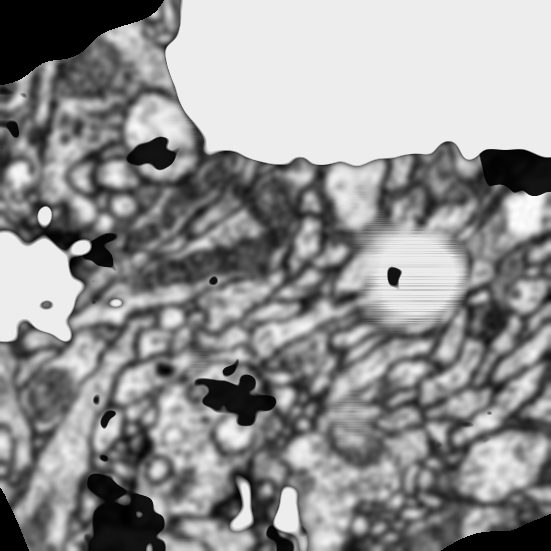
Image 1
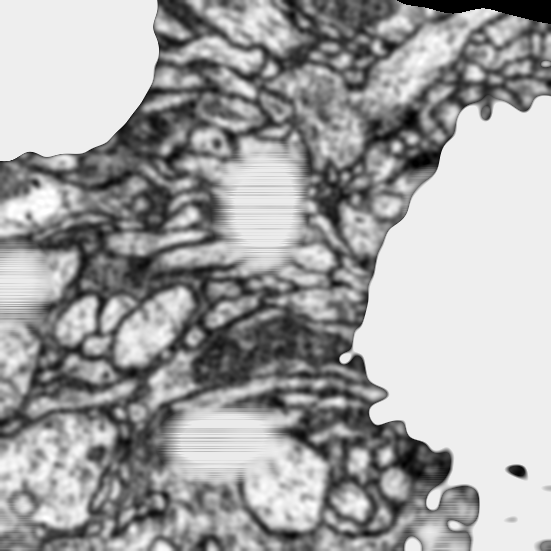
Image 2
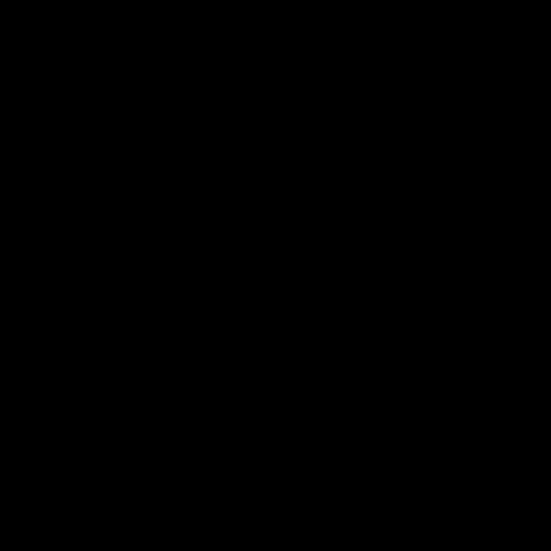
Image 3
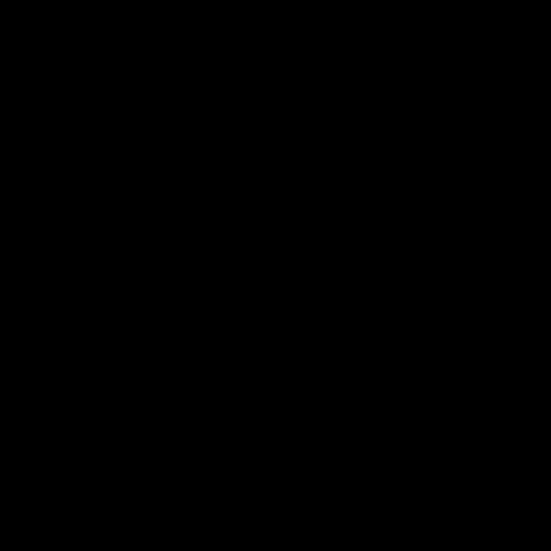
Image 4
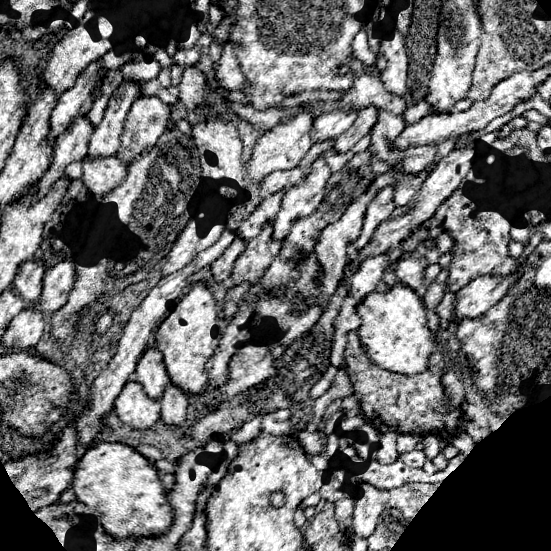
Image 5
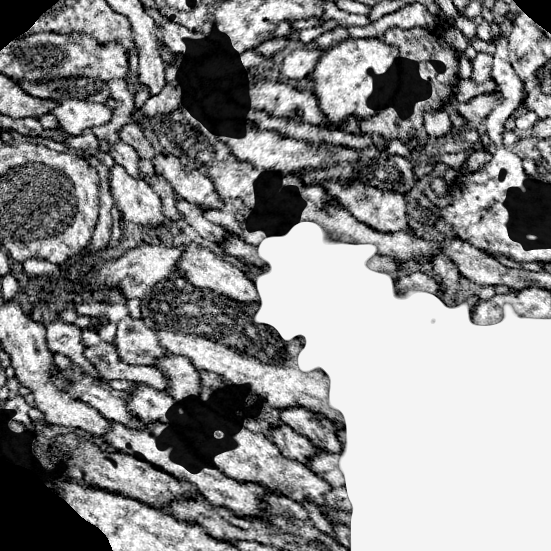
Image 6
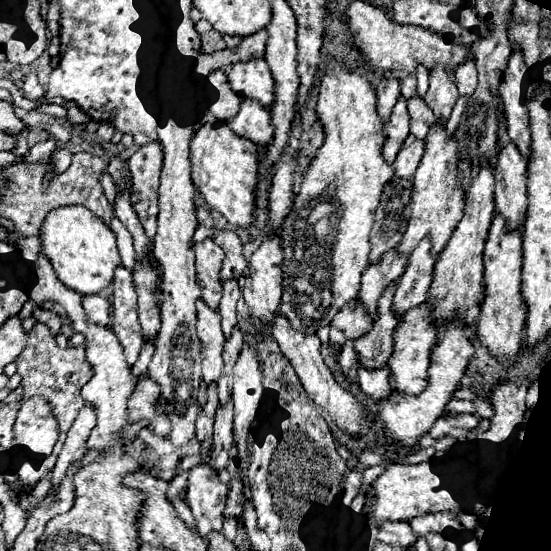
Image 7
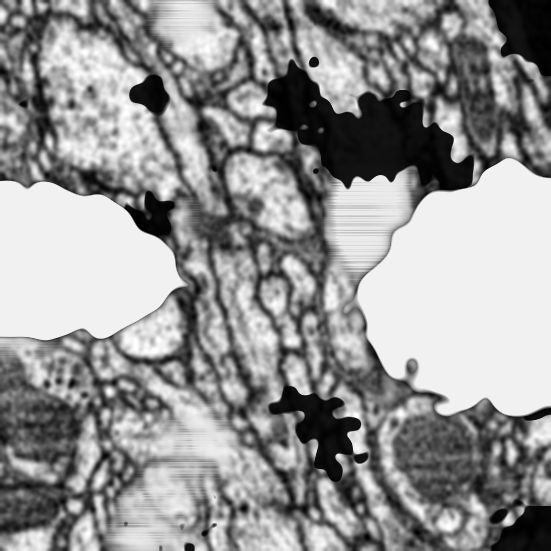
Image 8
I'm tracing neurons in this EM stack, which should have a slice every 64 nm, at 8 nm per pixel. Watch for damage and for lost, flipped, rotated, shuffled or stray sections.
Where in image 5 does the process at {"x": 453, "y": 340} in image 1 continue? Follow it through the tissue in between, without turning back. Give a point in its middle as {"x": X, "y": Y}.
{"x": 100, "y": 177}

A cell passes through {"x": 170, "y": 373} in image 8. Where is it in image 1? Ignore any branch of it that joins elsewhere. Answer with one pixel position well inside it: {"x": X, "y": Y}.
{"x": 123, "y": 204}

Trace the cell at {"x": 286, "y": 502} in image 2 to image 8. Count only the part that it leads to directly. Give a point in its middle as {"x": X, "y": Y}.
{"x": 148, "y": 324}

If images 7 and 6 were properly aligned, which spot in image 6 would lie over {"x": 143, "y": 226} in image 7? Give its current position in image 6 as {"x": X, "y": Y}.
{"x": 329, "y": 168}

